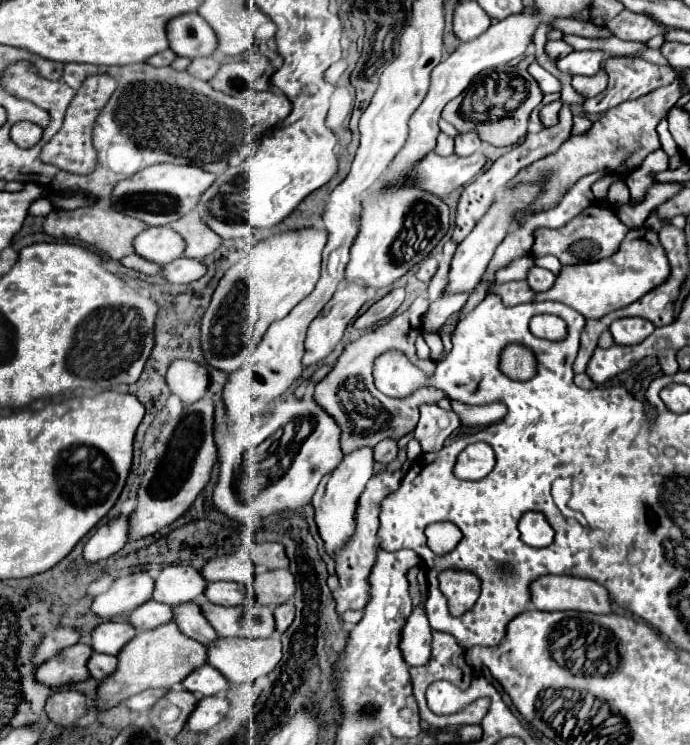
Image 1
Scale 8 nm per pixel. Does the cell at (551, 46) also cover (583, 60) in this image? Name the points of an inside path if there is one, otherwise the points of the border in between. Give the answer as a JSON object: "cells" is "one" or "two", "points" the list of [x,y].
{"cells":"two","points":[[555,62],[557,62],[557,60],[560,60],[561,58],[564,58],[566,55],[569,55],[570,53],[572,53],[572,51],[575,51]]}

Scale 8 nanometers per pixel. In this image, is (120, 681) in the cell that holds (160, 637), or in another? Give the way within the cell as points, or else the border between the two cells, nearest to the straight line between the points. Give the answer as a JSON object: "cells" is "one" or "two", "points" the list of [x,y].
{"cells":"one","points":[[145,664]]}

